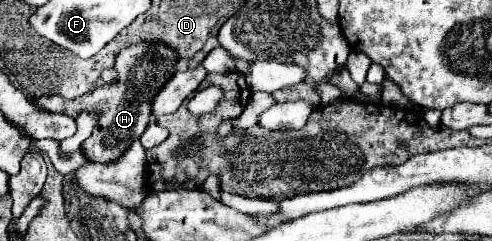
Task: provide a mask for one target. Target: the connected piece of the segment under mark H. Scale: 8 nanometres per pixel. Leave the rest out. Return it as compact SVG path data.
M164 44L128 46L116 58L116 66L114 66L118 72L116 84L98 86L92 94L88 92L76 100L64 100L62 96L54 94L54 96L42 96L42 98L38 98L38 102L46 110L64 112L72 118L76 118L84 110L100 112L98 126L92 132L92 136L82 144L82 148L92 162L112 162L128 150L132 140L136 140L144 134L144 130L150 122L150 116L152 116L150 100L166 84L166 80L174 74L176 60L178 60L176 52Z

